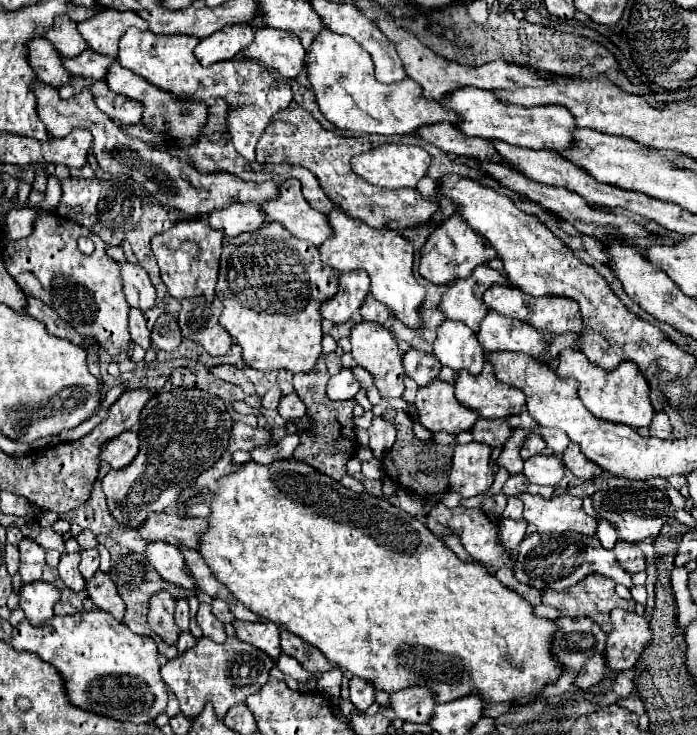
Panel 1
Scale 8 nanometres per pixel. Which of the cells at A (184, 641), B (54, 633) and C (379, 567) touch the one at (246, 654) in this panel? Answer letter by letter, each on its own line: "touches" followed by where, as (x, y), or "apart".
A: touches (190, 648)
B: touches (162, 680)
C: apart

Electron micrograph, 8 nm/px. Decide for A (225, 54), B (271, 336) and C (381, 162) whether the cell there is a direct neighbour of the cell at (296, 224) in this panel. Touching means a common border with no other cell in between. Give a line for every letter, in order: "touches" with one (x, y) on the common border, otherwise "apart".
A: apart
B: touches (292, 234)
C: apart

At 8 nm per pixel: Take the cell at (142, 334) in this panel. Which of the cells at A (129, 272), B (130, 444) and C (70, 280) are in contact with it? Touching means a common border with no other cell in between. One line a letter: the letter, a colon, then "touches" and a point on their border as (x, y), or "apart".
A: touches (137, 309)
B: apart
C: touches (128, 326)

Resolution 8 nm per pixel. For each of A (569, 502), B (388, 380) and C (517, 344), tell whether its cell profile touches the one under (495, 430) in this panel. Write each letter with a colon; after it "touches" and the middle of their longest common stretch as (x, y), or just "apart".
A: apart
B: apart
C: apart

